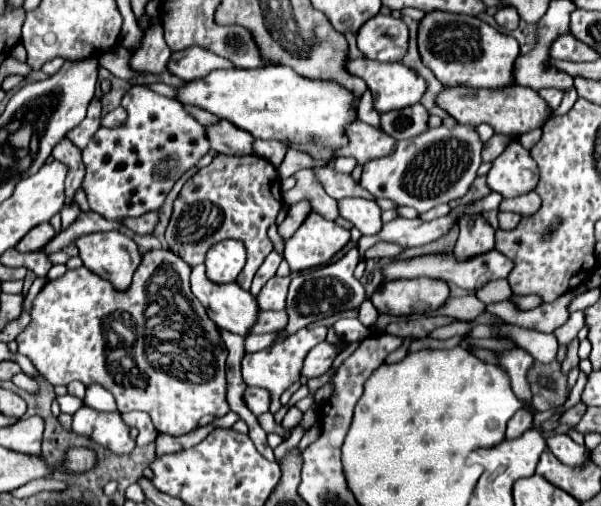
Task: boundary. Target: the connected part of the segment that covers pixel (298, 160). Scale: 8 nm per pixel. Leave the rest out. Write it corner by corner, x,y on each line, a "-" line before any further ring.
287,149
287,155
283,159
283,163
279,165
279,175
283,179
291,177
295,171
299,169
307,169
307,167
317,167
317,165
325,165
323,161
313,161
309,155
301,153
301,151
295,151
295,149

